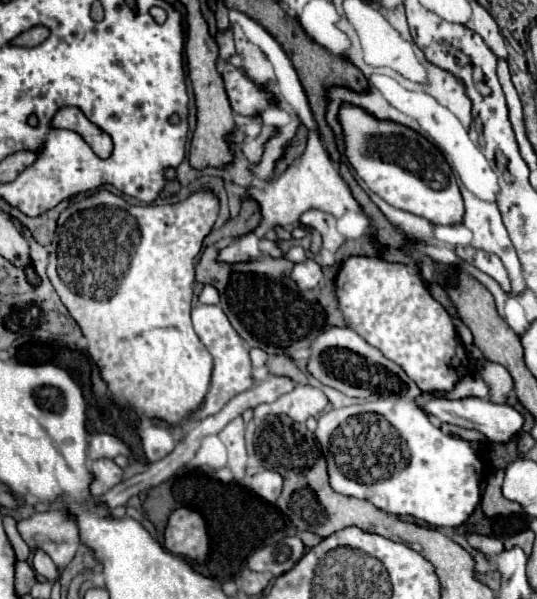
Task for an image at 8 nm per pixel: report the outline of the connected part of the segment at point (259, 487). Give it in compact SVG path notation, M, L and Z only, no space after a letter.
M258 471L250 477L250 489L268 503L276 503L282 493L282 477L276 471Z

